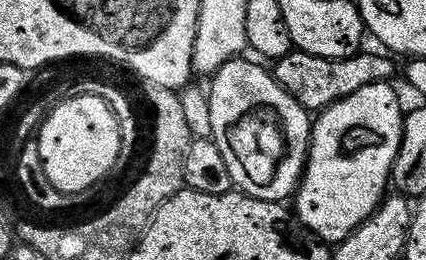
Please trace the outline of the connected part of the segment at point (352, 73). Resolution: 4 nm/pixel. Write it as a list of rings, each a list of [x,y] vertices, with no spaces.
[[[299,50],[287,52],[281,60],[271,65],[270,71],[282,87],[288,91],[302,107],[319,110],[330,106],[343,96],[354,94],[367,84],[379,84],[389,79],[392,64],[387,55],[379,56],[376,52],[361,50],[346,58],[318,58],[318,54],[306,54]]]

